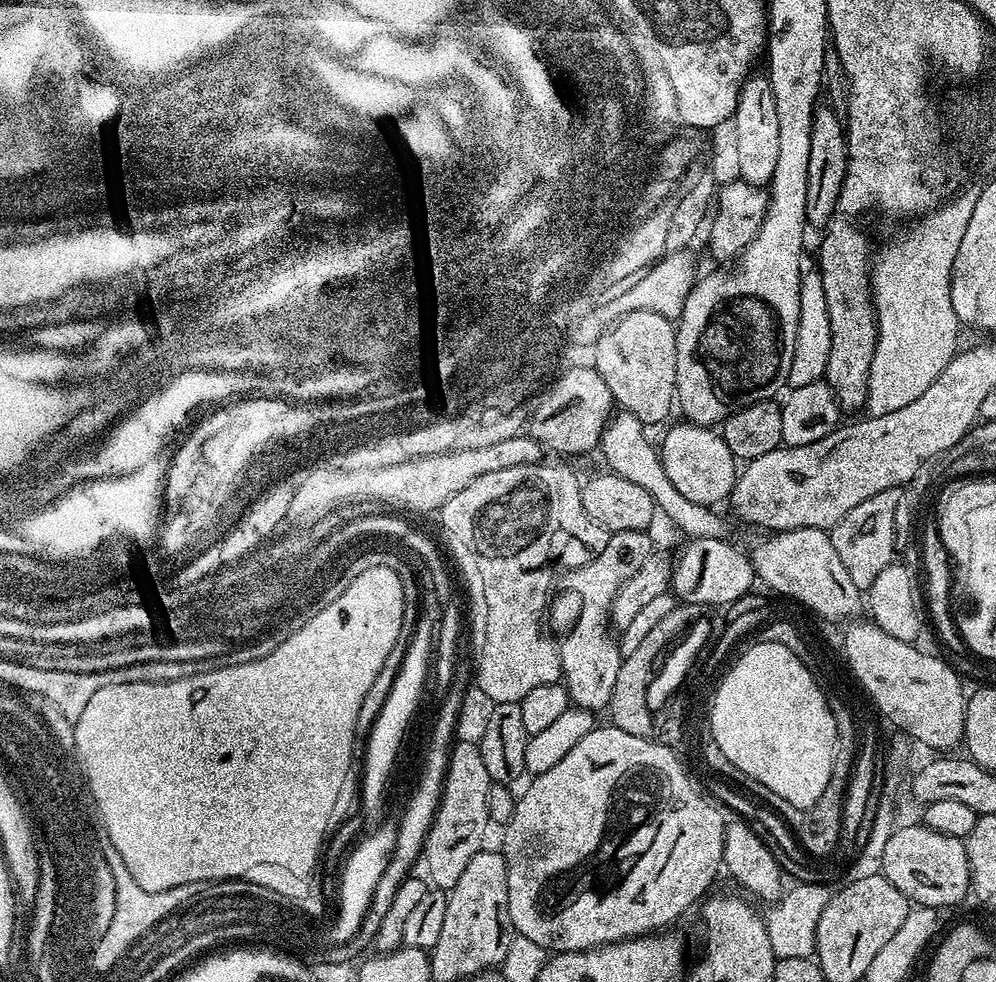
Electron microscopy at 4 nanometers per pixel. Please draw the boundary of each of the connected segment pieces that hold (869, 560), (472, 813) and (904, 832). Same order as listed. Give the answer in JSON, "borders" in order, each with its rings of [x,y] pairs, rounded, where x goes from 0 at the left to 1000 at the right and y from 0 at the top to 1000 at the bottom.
{"borders":[[[[904,497],[886,499],[878,503],[878,507],[869,507],[869,511],[861,511],[849,527],[845,527],[835,537],[833,545],[837,552],[837,560],[845,576],[849,576],[849,585],[853,585],[857,597],[870,601],[878,597],[878,589],[890,580],[898,572],[898,564],[902,559],[899,554],[899,520],[903,517]]],[[[459,757],[450,768],[450,787],[446,790],[446,808],[442,810],[442,820],[438,826],[436,837],[430,846],[424,869],[424,884],[430,887],[428,896],[435,905],[452,906],[456,898],[460,898],[464,886],[472,879],[472,874],[487,863],[486,850],[492,844],[490,826],[488,825],[488,809],[495,798],[488,784],[488,776],[484,776],[484,768],[477,757]]],[[[915,837],[895,849],[886,871],[885,889],[917,922],[947,927],[960,921],[976,903],[969,856],[963,851],[942,849],[927,837]]]]}

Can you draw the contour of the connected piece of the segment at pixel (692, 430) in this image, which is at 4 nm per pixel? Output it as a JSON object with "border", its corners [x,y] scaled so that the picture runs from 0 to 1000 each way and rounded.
{"border":[[[682,430],[667,444],[667,449],[661,452],[664,474],[667,476],[669,486],[685,503],[686,507],[692,508],[693,511],[723,515],[727,509],[730,510],[735,503],[735,496],[739,493],[741,484],[741,469],[736,464],[733,454],[729,454],[726,443],[722,439],[716,438],[711,434],[700,434],[690,430]]]}

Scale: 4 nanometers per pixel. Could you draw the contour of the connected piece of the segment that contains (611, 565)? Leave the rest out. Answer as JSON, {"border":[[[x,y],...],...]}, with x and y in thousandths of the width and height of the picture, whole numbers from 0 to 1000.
{"border":[[[648,540],[613,543],[604,564],[582,578],[565,584],[560,602],[553,608],[548,620],[548,635],[558,653],[558,661],[562,663],[564,696],[577,720],[606,723],[612,715],[612,703],[616,703],[616,690],[620,690],[624,669],[619,649],[611,640],[610,622],[624,593],[653,568],[657,554],[651,545]]]}

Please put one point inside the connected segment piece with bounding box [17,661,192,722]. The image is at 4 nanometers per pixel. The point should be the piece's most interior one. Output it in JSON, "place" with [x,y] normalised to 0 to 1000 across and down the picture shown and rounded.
{"place":[73,703]}

